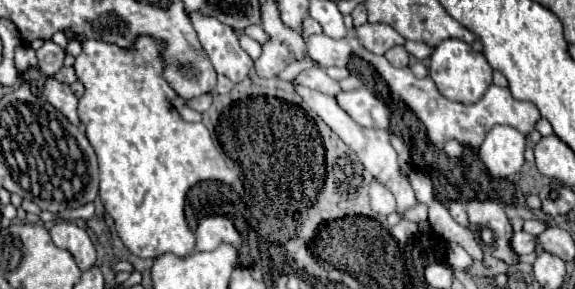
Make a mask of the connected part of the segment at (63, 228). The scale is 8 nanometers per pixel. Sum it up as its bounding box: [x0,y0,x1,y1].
[50,220,96,272]

